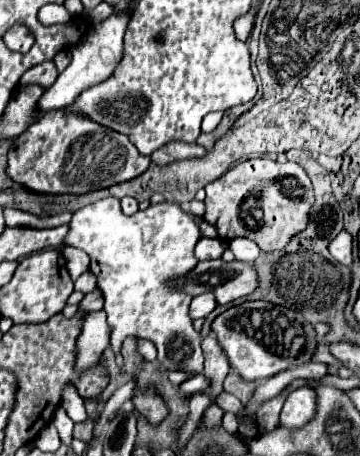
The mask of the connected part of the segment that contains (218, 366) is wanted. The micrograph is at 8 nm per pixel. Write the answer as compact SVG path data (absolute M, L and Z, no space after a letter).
M211 333L209 337L203 339L203 355L205 355L205 369L203 373L211 379L211 391L217 393L223 385L223 379L231 371L231 365L227 361L227 355L223 355L221 345L217 345L215 335Z

